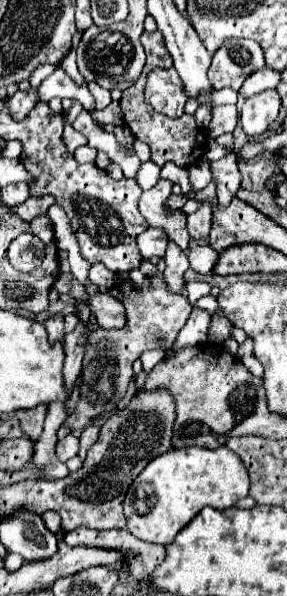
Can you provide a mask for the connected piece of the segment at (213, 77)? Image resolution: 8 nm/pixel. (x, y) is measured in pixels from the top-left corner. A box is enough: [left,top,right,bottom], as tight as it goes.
[209,39,265,89]

